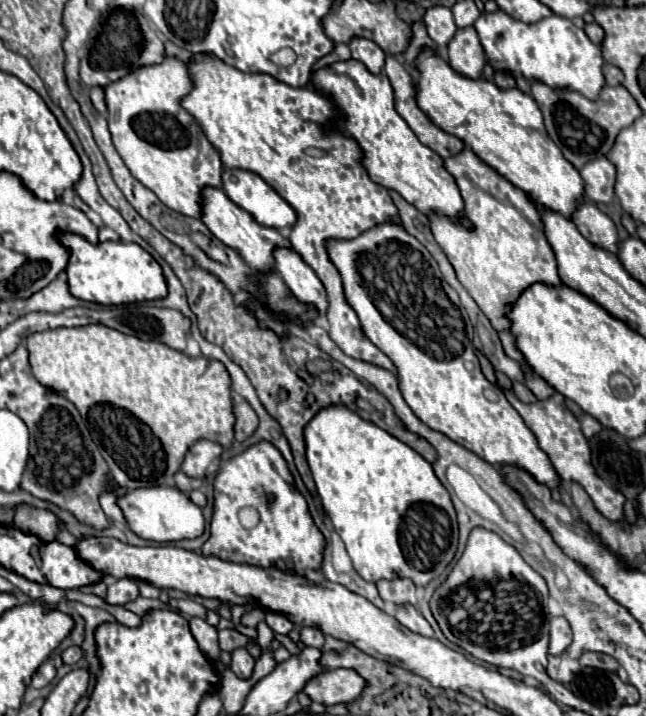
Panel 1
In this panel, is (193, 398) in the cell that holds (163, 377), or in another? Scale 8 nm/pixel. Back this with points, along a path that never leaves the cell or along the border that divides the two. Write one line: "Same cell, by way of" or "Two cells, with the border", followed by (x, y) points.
Same cell, by way of (180, 391)

